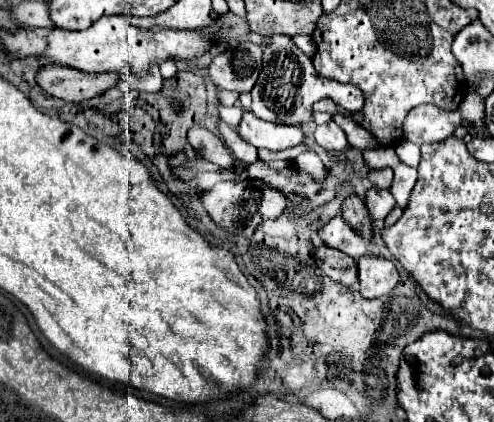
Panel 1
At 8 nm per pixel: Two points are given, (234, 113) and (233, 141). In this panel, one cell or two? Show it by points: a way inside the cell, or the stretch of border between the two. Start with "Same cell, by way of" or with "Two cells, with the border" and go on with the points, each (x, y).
Two cells, with the border (219, 120), (224, 121), (225, 123), (227, 123), (227, 125), (229, 125), (230, 128), (233, 128), (236, 132), (238, 132)

